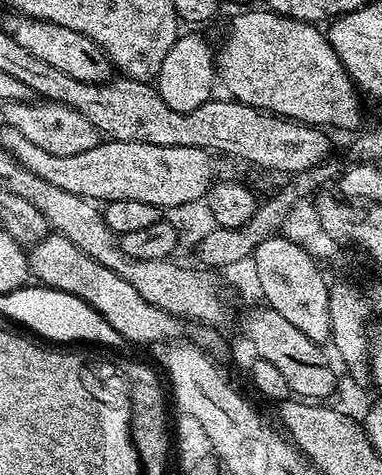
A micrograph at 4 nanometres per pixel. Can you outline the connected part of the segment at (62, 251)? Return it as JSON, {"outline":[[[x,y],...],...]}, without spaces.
{"outline":[[[57,234],[44,235],[37,244],[29,249],[28,261],[30,275],[39,285],[55,288],[56,291],[66,291],[68,294],[75,295],[76,298],[83,299],[107,320],[113,330],[122,335],[123,341],[130,342],[131,340],[134,344],[163,343],[162,345],[165,345],[167,342],[178,342],[183,339],[183,321],[179,317],[144,302],[144,298],[140,298],[140,293],[136,291],[136,286],[132,286],[132,282],[124,282],[124,278],[120,278],[120,274],[116,274],[112,270],[108,270],[108,266],[100,266],[100,262],[88,258],[88,254],[84,254],[84,250],[72,246],[72,242],[68,242],[68,238]]]}

